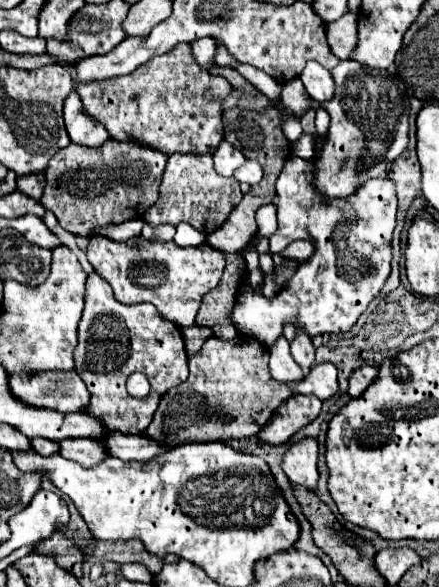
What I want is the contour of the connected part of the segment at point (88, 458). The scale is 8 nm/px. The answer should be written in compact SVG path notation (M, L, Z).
M67 439L59 443L59 453L71 461L77 461L83 467L91 467L97 461L101 463L107 455L103 445L99 441L91 439Z

